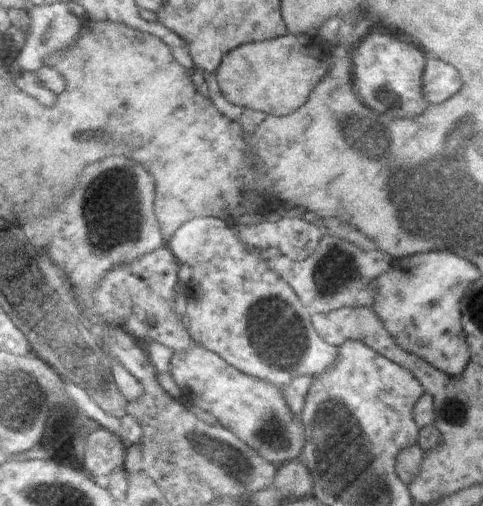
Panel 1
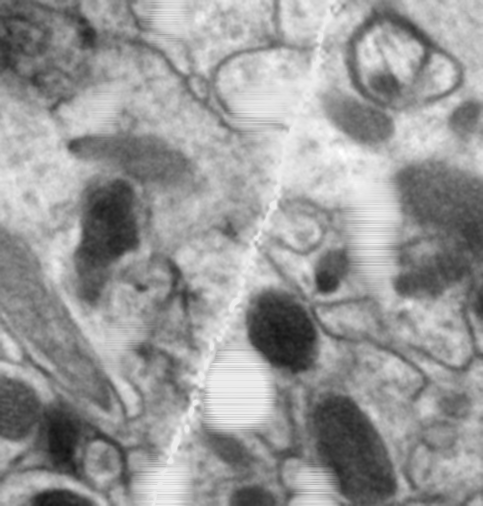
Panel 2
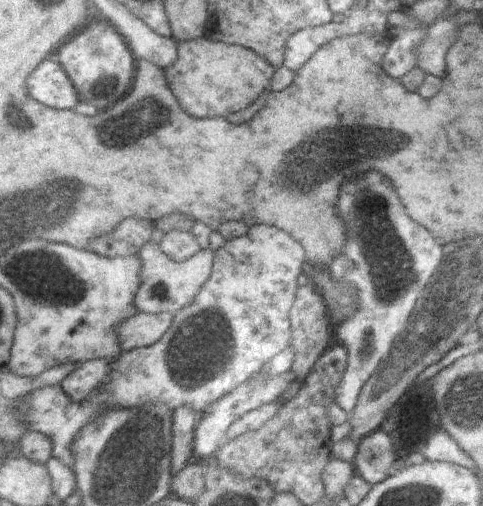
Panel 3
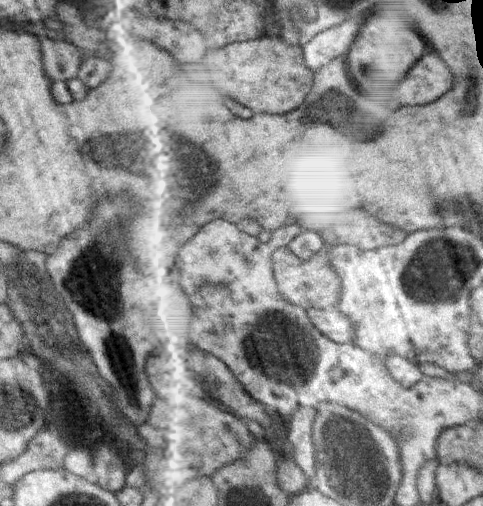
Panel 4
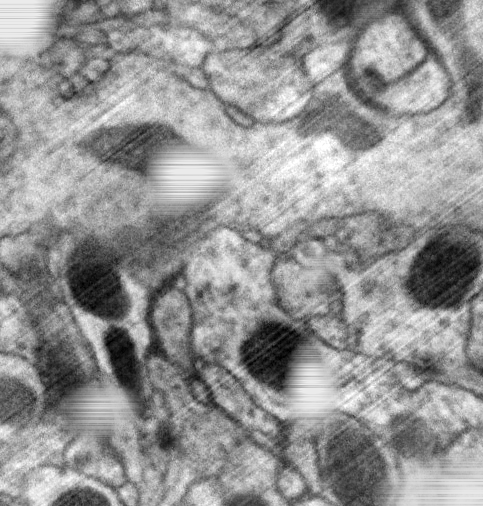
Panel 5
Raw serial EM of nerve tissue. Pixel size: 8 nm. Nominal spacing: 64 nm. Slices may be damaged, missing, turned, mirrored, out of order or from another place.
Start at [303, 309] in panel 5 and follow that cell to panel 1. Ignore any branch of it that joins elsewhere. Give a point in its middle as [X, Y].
[338, 275]

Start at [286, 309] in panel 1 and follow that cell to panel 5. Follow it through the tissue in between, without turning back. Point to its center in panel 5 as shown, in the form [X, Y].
[238, 325]

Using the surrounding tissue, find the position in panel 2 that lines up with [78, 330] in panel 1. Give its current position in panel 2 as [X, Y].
[75, 338]

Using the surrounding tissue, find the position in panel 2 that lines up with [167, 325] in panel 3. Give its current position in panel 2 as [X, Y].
[318, 317]

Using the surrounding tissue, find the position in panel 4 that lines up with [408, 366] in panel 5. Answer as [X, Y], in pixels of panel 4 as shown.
[407, 360]

